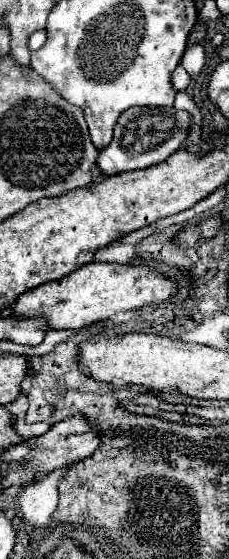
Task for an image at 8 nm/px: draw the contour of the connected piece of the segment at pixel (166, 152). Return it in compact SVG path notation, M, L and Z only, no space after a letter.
M131 107L121 113L115 125L115 135L121 135L121 139L113 139L109 147L99 153L99 169L109 177L115 173L157 165L183 147L191 125L191 115L187 111L177 111L175 107Z

